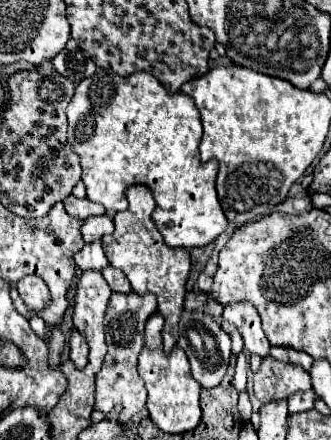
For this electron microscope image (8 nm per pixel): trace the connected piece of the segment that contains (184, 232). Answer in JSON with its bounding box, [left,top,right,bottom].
[67,69,227,249]

